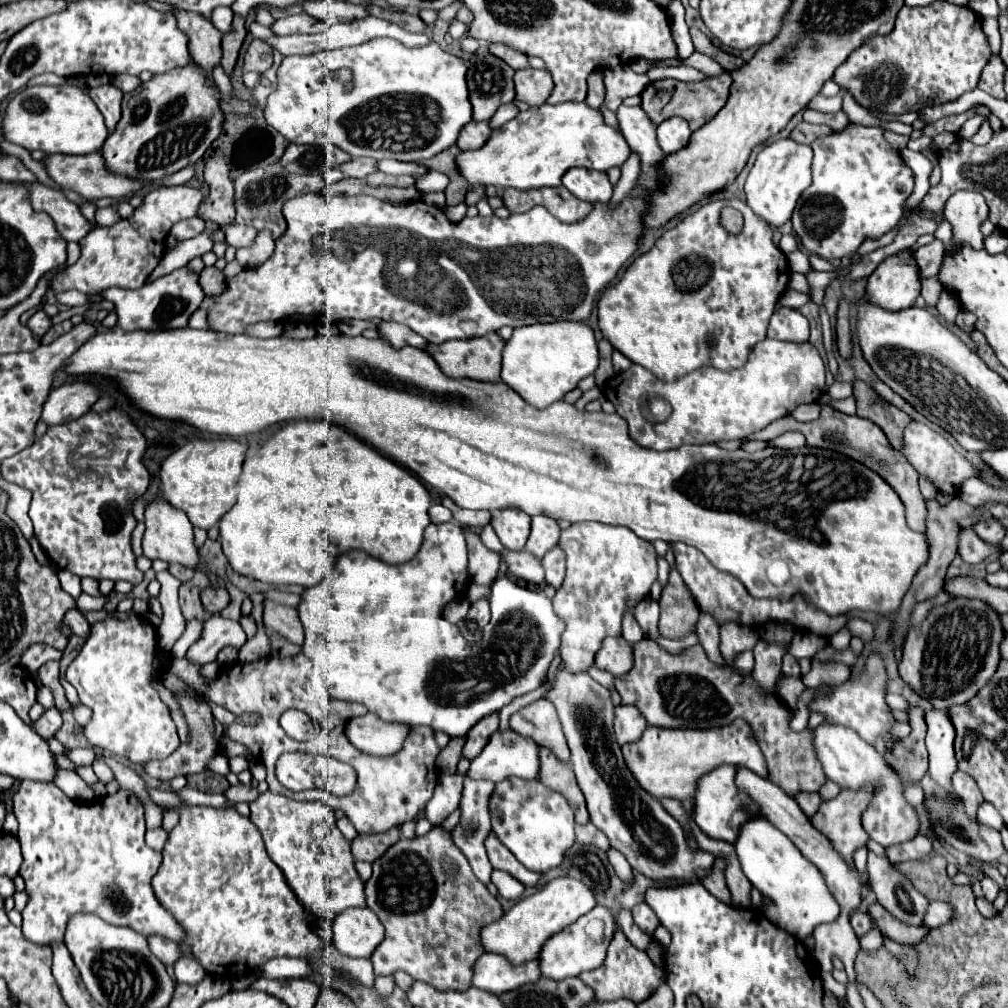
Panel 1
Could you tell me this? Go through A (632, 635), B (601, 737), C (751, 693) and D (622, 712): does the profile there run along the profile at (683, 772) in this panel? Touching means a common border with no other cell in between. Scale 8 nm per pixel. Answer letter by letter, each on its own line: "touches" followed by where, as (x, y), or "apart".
A: apart
B: touches (635, 777)
C: touches (722, 726)
D: touches (636, 740)

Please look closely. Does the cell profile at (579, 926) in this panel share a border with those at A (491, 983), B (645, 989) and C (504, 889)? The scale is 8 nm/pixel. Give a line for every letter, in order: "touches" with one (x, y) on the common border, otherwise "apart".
A: touches (539, 966)
B: touches (605, 955)
C: apart

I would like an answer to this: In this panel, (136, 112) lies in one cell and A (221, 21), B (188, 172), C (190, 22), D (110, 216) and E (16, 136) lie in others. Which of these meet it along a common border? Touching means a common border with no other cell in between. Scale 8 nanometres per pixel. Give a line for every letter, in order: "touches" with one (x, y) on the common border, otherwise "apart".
A: apart
B: touches (176, 171)
C: touches (201, 68)
D: apart
E: touches (104, 142)

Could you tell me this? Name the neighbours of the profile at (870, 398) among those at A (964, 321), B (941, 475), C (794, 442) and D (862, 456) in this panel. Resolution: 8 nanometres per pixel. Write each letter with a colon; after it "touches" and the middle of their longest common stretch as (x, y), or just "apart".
A: apart
B: touches (902, 433)
C: apart
D: touches (880, 429)

